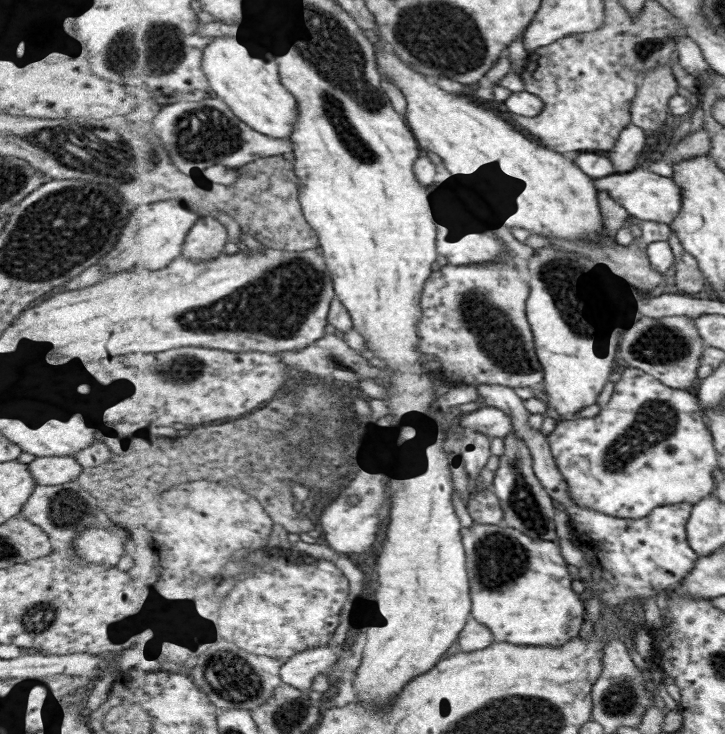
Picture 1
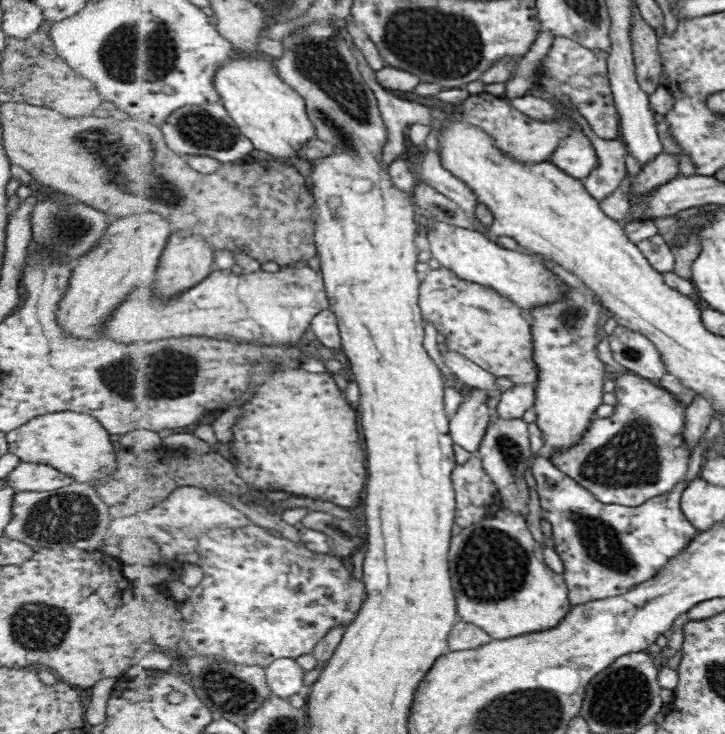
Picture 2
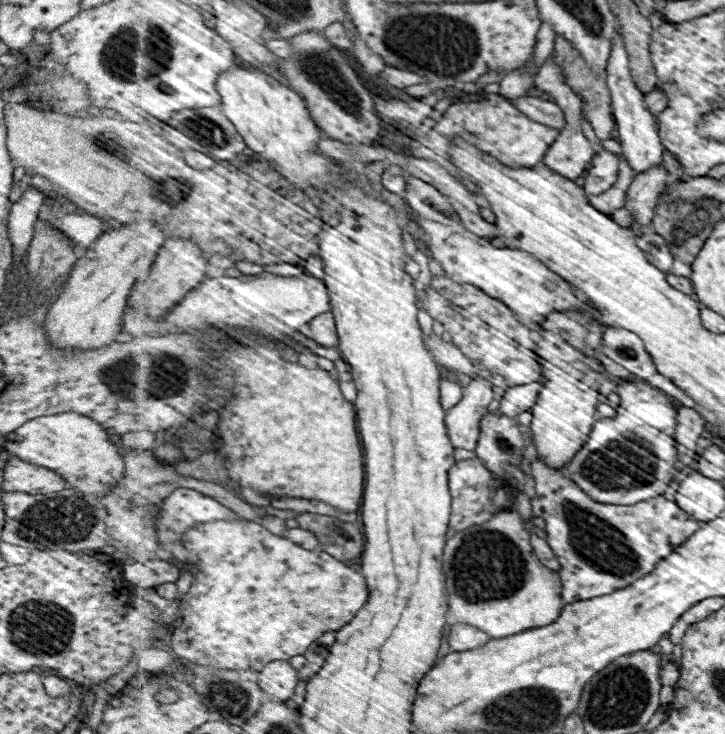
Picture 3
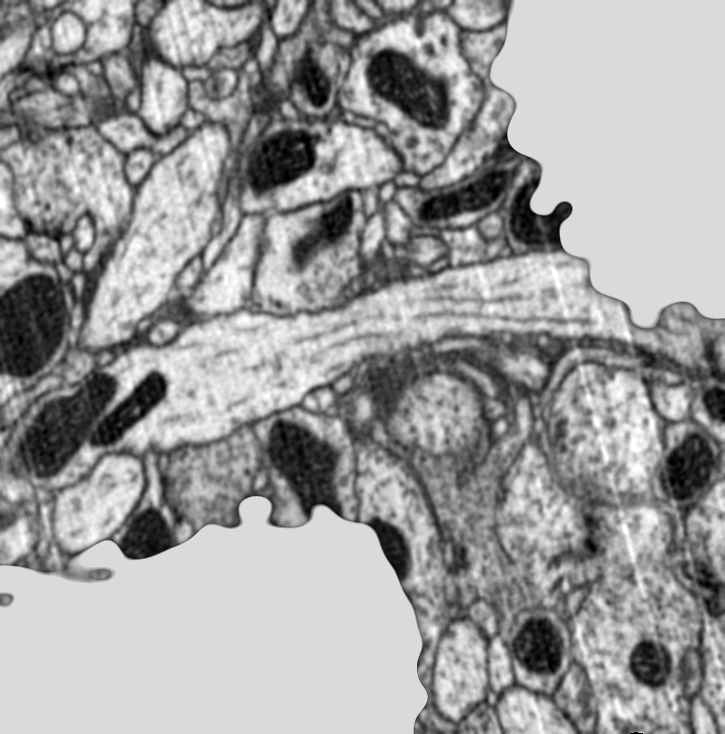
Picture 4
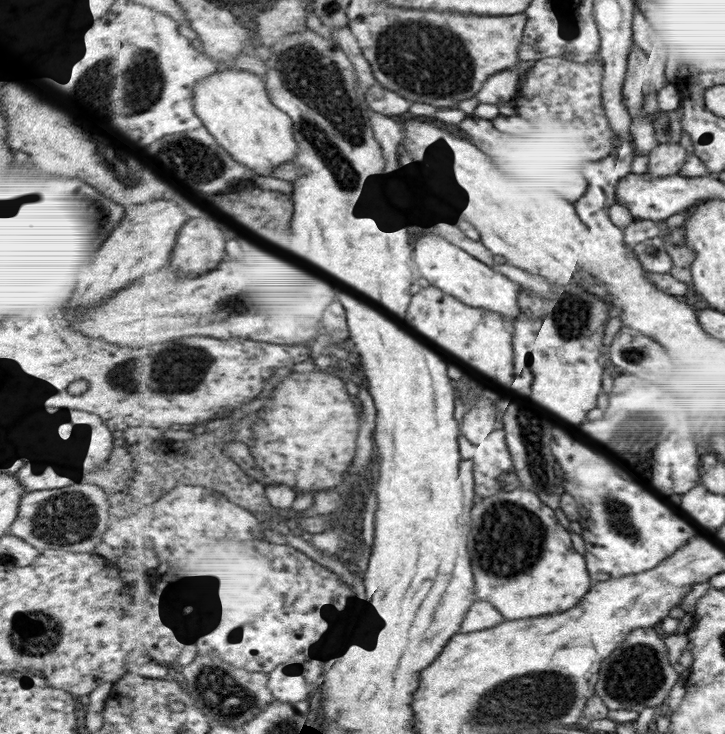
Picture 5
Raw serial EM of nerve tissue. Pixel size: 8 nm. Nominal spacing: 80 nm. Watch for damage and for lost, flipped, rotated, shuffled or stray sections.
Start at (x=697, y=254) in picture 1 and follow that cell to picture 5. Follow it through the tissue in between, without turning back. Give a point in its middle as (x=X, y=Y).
(x=720, y=236)

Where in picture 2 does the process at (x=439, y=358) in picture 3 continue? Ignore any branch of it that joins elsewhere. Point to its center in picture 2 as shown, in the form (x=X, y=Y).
(x=469, y=373)

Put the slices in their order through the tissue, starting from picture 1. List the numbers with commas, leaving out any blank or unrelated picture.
1, 4, 5, 2, 3

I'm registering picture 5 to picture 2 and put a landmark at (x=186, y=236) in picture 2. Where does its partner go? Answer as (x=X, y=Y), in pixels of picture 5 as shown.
(x=193, y=230)

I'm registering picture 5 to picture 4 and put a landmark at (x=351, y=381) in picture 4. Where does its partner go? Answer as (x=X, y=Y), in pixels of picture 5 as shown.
(x=356, y=349)

